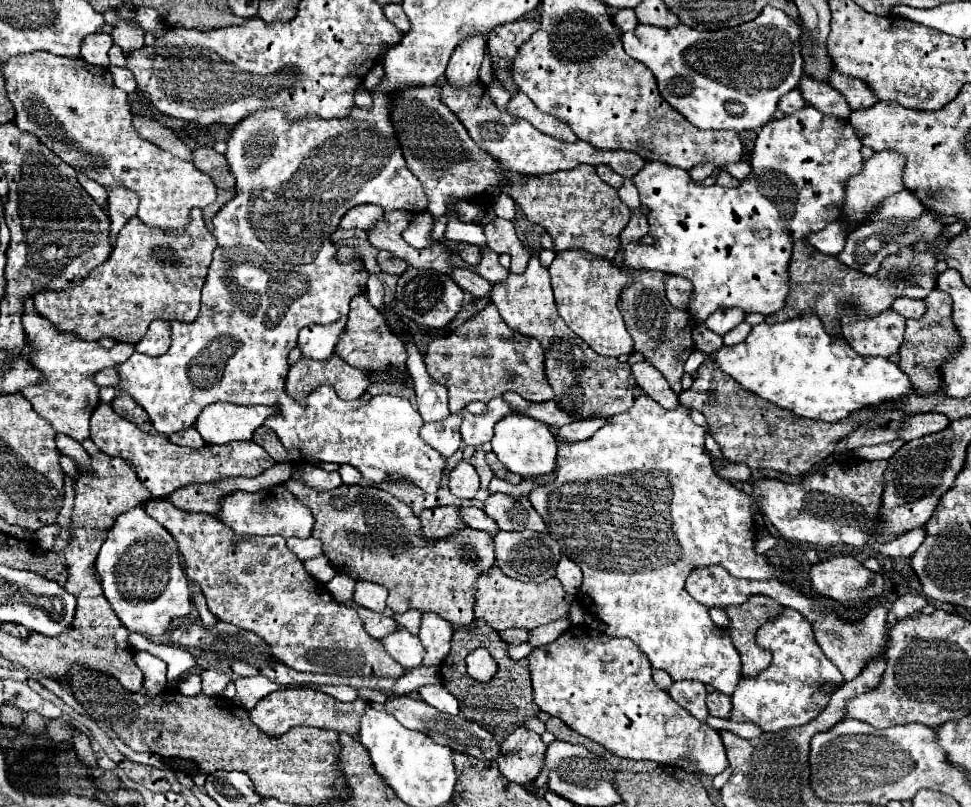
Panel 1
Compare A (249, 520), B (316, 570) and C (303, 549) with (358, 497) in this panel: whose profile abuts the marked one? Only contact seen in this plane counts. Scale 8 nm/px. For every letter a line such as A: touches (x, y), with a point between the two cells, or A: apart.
A: touches (303, 504)
B: touches (330, 562)
C: touches (320, 541)

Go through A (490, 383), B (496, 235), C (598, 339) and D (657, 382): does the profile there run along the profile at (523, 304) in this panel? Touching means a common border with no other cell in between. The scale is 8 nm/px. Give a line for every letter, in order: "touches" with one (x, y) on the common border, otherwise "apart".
A: touches (533, 338)
B: touches (525, 267)
C: touches (567, 324)
D: touches (633, 375)

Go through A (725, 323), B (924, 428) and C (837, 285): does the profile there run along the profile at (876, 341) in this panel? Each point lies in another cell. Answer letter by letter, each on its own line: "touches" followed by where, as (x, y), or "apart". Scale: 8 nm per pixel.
A: apart
B: apart
C: touches (860, 311)

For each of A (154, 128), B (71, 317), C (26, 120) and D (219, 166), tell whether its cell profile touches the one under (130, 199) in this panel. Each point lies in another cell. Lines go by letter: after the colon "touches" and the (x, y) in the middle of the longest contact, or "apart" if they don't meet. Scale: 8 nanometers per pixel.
A: apart
B: touches (122, 228)
C: touches (131, 190)
D: apart

